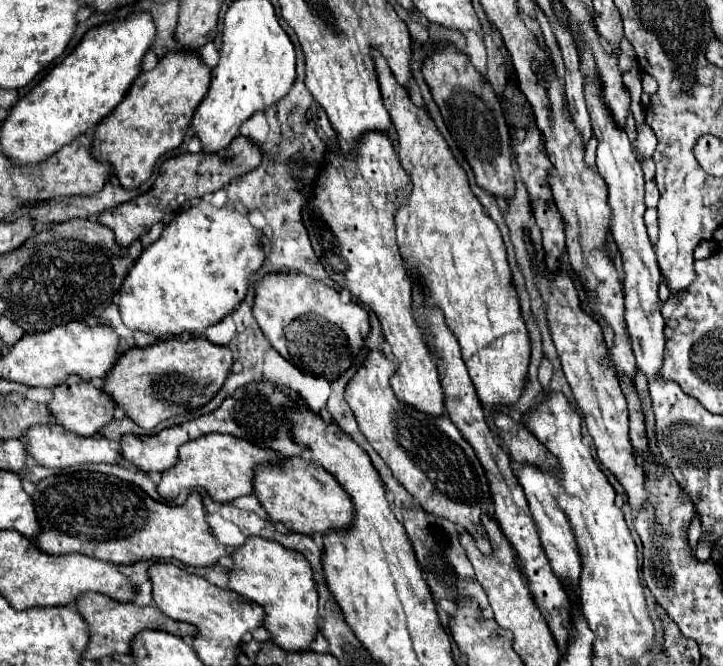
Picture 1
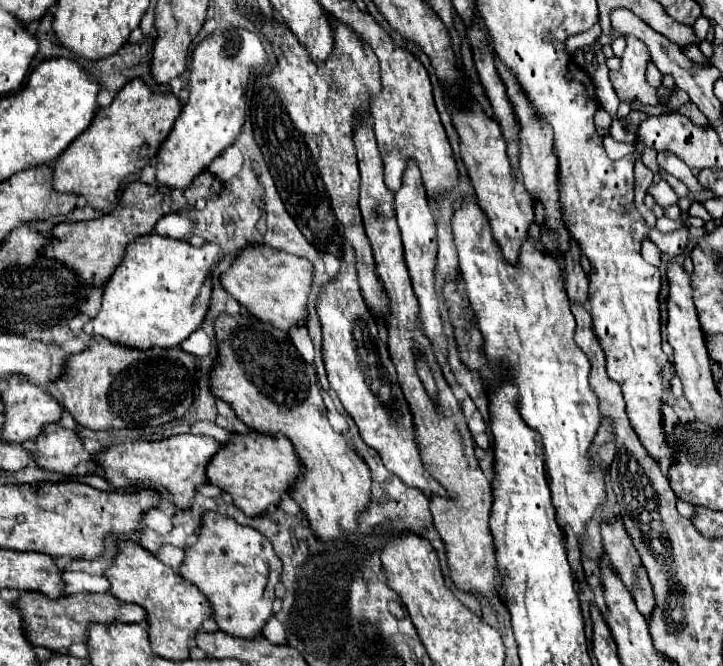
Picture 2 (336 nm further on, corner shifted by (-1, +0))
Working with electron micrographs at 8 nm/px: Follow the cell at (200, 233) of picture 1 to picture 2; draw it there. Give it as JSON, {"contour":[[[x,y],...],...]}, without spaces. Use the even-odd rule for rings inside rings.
{"contour":[[[157,232],[133,240],[129,252],[125,252],[125,260],[115,268],[103,288],[105,294],[99,314],[83,330],[91,336],[103,336],[141,350],[181,344],[205,320],[213,290],[209,272],[223,256],[223,250],[213,242],[193,246],[187,240],[175,240]]]}

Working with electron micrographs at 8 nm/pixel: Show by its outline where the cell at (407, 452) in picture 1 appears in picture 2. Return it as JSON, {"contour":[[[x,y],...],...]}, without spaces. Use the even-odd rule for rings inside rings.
{"contour":[[[345,248],[339,276],[325,286],[323,296],[317,300],[317,314],[323,328],[323,360],[329,384],[337,392],[347,414],[357,424],[365,444],[375,448],[385,468],[401,478],[407,486],[421,490],[427,498],[431,494],[447,496],[437,480],[433,480],[433,476],[427,472],[419,456],[413,414],[401,392],[397,370],[387,344],[381,338],[379,324],[373,322],[373,316],[363,302],[353,248]]]}

